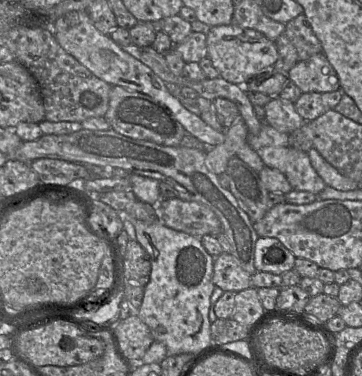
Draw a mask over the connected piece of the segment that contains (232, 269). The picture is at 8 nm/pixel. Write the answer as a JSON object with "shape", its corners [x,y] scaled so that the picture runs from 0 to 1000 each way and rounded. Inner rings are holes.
{"shape":[[[616,673],[591,686],[588,753],[616,774],[660,777],[688,766],[693,734],[638,673]]]}

